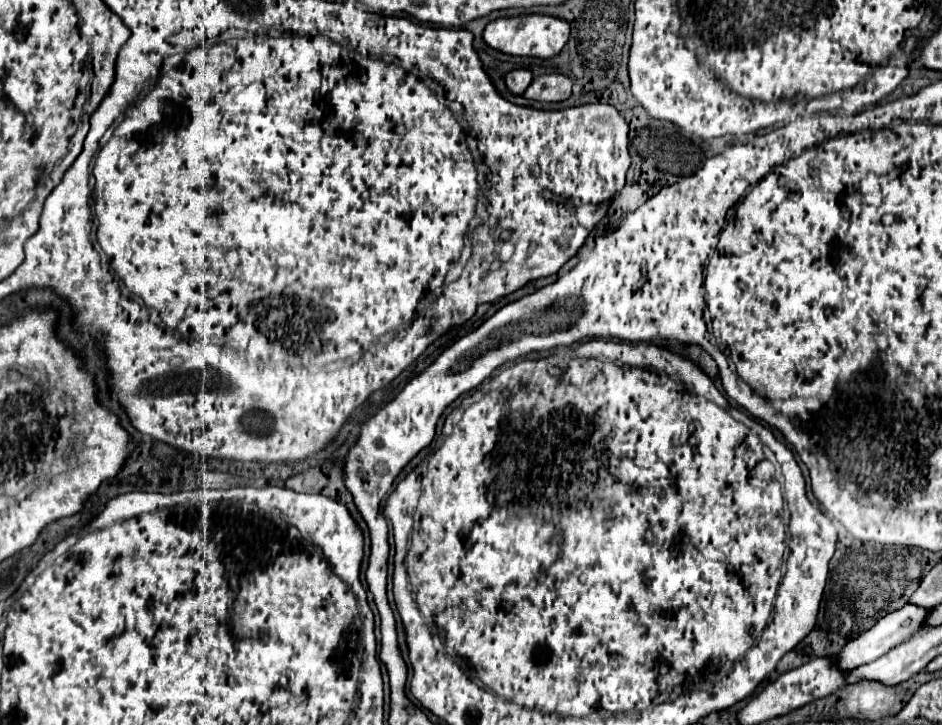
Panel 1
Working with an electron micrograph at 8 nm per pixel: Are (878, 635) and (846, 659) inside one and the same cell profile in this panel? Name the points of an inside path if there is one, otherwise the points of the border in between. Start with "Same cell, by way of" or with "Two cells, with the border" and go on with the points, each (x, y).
Same cell, by way of (862, 648)

